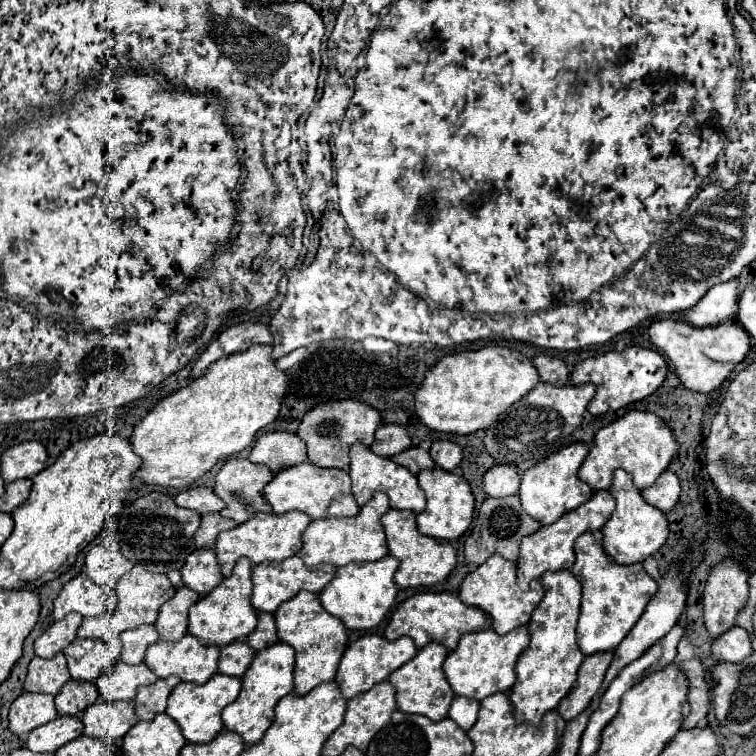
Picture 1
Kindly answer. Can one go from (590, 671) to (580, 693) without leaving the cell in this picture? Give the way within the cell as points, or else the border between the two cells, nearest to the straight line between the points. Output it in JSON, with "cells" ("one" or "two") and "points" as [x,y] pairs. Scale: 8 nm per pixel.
{"cells":"one","points":[[583,682]]}

